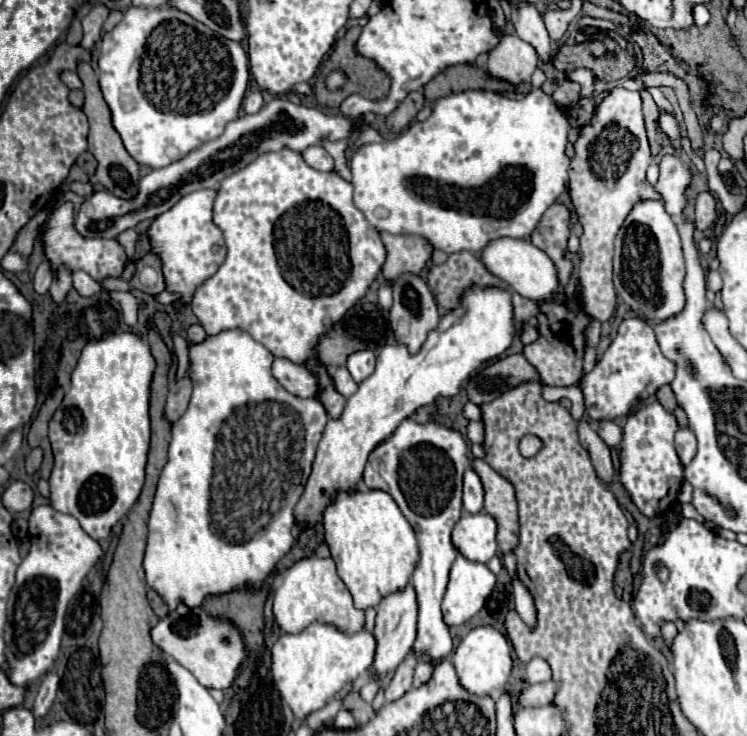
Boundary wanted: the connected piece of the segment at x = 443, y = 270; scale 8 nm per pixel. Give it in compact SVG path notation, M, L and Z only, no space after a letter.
M472 252L450 254L448 260L440 266L432 266L428 272L428 286L434 286L434 296L440 306L446 310L454 308L460 300L460 294L470 284L504 286L502 280L492 276Z

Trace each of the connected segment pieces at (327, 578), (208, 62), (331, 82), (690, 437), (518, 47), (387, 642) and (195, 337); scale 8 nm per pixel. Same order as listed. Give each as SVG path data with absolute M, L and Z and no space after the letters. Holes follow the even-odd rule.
M302 558L290 568L279 572L271 588L274 594L274 616L282 632L298 634L316 620L334 624L346 632L358 632L364 626L364 610L354 608L354 600L338 576L332 558Z
M130 6L124 12L122 22L116 24L112 32L102 36L98 76L102 94L112 112L112 124L122 136L126 150L138 164L162 168L180 160L200 144L214 140L224 132L224 126L230 120L238 118L250 80L250 68L242 44L218 36L214 30L206 28L206 24L194 20L186 12L172 6L160 10ZM188 78L200 78L200 86L196 86L198 90L190 86L192 82L186 82Z
M336 68L334 72L328 72L328 76L326 76L326 86L328 86L332 92L344 88L346 82L348 82L346 72L342 72L342 70L338 70L338 68Z
M688 426L680 428L676 432L676 450L678 450L678 456L684 466L688 466L694 460L696 452L698 452L698 442L694 440L694 432L690 432Z
M504 34L488 58L490 76L508 80L512 84L530 82L530 76L536 68L538 54L534 52L534 46L526 44L514 34Z
M408 584L406 588L398 590L396 594L388 594L382 598L382 602L378 604L378 616L376 616L376 626L374 626L374 636L376 636L376 656L374 656L374 664L372 670L376 674L378 680L382 680L386 676L386 672L398 668L398 664L402 664L402 660L410 654L412 644L416 640L416 624L418 624L418 598L414 592L414 586Z
M195 323L189 326L186 330L186 333L191 344L201 343L207 337L207 334L205 333L200 323Z

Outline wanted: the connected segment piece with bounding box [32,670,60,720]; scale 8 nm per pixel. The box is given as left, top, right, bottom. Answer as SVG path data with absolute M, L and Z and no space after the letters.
M50 670L50 672L42 678L42 682L40 682L38 696L36 696L36 702L34 702L32 714L36 716L36 720L44 718L44 716L50 712L50 708L52 708L52 704L54 704L54 700L56 700L58 688L60 688L60 676L58 676L56 670Z

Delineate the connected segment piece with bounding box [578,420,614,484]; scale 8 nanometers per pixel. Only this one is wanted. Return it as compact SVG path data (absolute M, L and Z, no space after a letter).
M586 420L578 422L578 434L580 434L582 446L590 452L590 458L592 458L592 464L598 472L598 478L604 480L606 484L610 484L614 478L614 470L612 470L608 446L604 444L604 440L596 434L596 430Z

